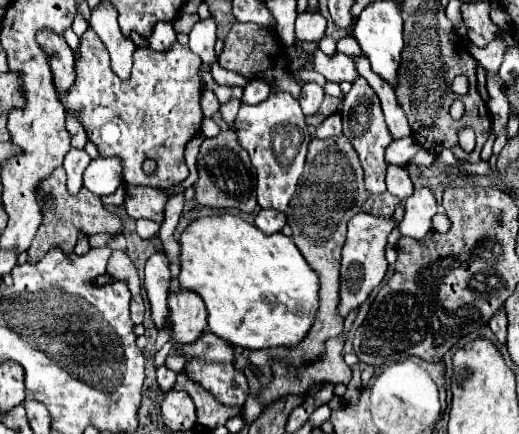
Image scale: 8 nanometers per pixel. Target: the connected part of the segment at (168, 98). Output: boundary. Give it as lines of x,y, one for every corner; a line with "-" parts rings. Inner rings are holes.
87,28
87,32
81,38
81,60
75,64
77,80
69,94
59,96
65,108
77,114
77,118
83,122
89,140
99,148
101,156
119,156
123,160
123,176
127,184
139,184
149,188
171,188
179,182
183,182
189,176
183,152
189,140
193,140
201,130
201,106
199,96
203,90
201,78
199,78
199,66
201,60
197,54
193,54
189,48
181,46
179,42
173,44
165,52
155,52
147,48
137,48
133,54
133,72
129,80
121,80
109,64
109,52
95,34
93,28
-
145,160
155,160
157,170
153,174
147,174
143,170

